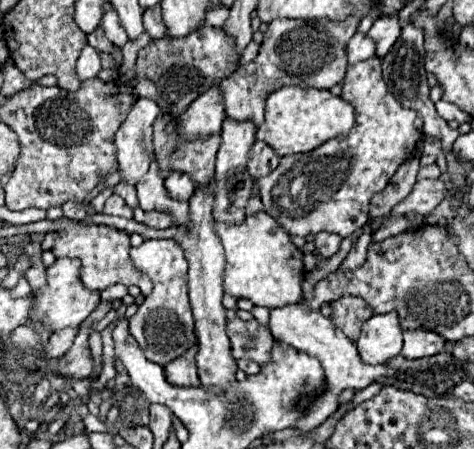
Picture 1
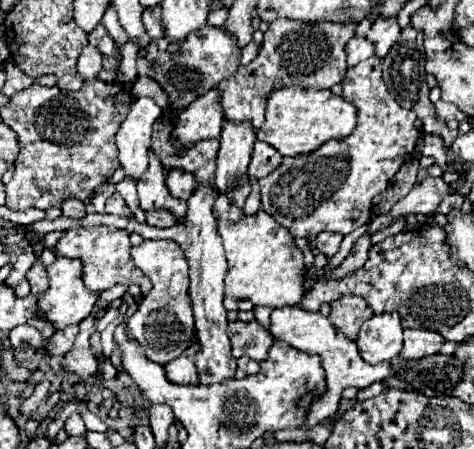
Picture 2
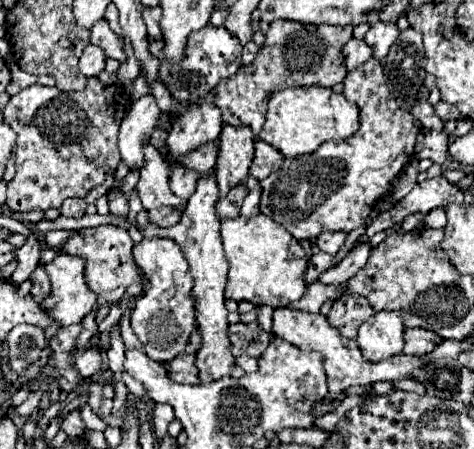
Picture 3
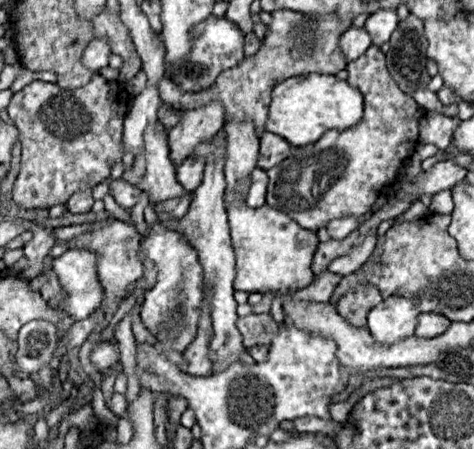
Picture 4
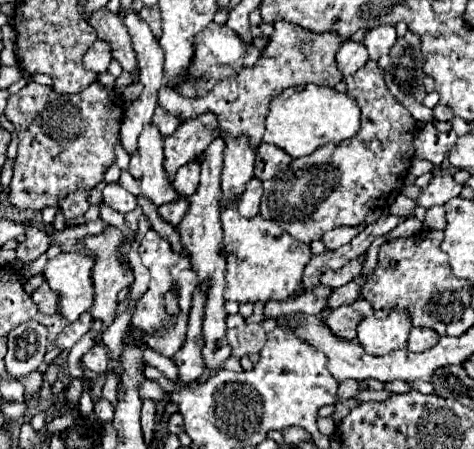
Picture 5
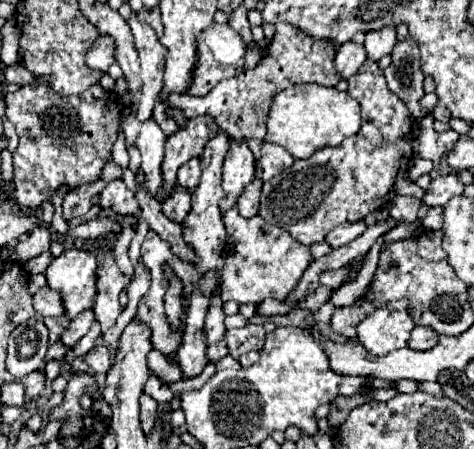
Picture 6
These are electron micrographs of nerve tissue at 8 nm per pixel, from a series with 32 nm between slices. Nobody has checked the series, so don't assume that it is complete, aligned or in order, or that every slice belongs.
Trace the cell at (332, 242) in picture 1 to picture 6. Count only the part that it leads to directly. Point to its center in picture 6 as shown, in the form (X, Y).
(347, 233)

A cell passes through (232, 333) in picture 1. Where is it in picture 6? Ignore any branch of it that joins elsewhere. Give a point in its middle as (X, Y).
(245, 339)

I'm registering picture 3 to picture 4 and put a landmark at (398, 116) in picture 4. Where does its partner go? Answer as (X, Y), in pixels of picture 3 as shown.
(394, 130)

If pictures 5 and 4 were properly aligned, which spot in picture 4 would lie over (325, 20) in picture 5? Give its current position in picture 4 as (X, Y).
(325, 8)

